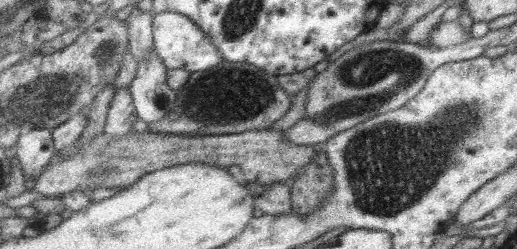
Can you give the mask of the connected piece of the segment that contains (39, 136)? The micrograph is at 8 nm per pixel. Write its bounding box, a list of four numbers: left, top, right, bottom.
[16,129,59,182]

